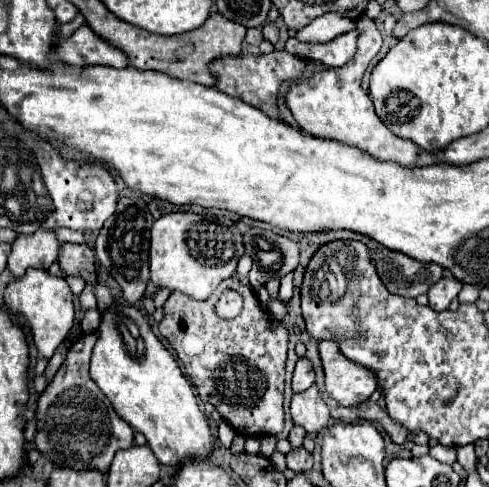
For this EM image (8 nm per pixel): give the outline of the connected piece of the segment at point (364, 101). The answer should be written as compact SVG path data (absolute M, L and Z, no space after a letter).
M362 16L358 20L358 52L356 56L342 68L330 68L328 72L320 72L312 76L310 80L298 82L292 86L286 94L286 104L292 110L294 118L298 120L300 128L306 130L312 136L334 140L340 144L350 144L356 148L362 148L376 160L386 162L398 162L400 166L414 168L418 166L418 146L410 140L394 136L376 116L370 96L362 90L362 74L368 68L370 60L376 56L376 52L382 46L380 32L368 16Z

